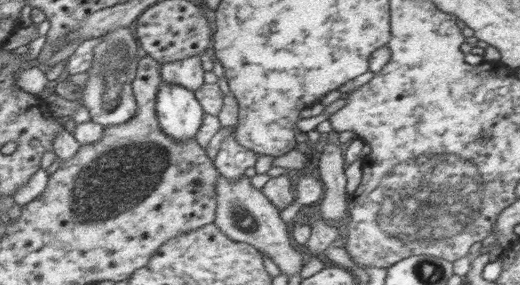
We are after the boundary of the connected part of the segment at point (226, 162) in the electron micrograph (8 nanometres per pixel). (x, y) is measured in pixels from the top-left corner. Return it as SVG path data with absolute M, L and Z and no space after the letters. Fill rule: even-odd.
M234 132L228 135L220 145L220 150L213 160L216 170L229 180L239 180L245 176L247 168L256 164L258 154L240 146L234 138Z

